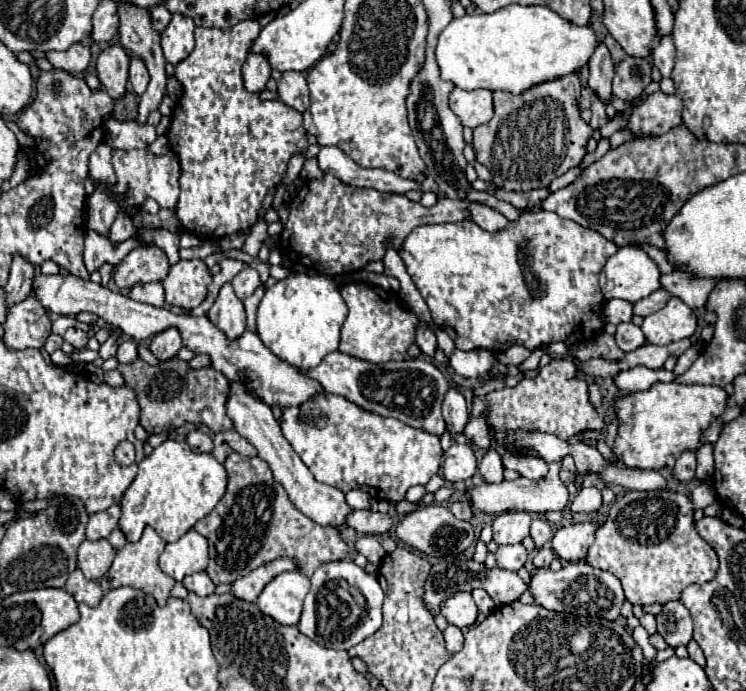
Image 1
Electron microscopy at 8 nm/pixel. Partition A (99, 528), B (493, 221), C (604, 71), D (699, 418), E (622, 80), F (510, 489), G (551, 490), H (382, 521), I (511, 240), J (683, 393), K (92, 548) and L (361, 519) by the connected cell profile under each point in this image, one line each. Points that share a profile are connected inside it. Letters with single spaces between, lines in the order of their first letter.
A
B
C
D J
E
F G
H L
I
K

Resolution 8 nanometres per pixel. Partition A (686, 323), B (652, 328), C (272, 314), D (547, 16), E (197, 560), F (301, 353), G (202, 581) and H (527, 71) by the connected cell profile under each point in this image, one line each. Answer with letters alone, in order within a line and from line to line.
A B
C F
D H
E
G

